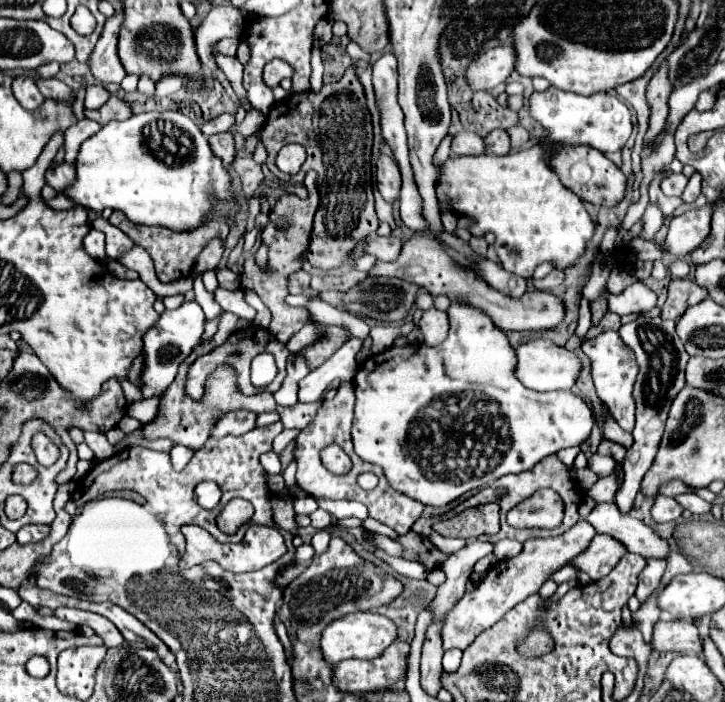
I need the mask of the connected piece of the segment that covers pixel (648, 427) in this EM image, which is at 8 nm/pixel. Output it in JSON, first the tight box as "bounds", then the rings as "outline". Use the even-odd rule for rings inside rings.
{"bounds":[616,317,688,513],"outline":[[[660,317],[652,319],[634,319],[626,325],[620,327],[620,335],[624,343],[634,351],[640,373],[638,381],[634,385],[634,399],[636,399],[636,427],[634,427],[634,445],[628,449],[626,459],[624,459],[624,485],[616,493],[616,505],[622,513],[628,513],[634,507],[634,497],[640,489],[640,481],[650,469],[662,433],[664,433],[664,423],[668,417],[668,409],[672,399],[678,395],[678,391],[684,387],[684,369],[688,363],[688,353],[684,351],[684,345],[680,343],[674,321],[664,321]]]}

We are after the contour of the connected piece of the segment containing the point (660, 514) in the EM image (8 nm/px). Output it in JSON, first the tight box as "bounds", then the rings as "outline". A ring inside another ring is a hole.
{"bounds":[652,495,682,523],"outline":[[[658,495],[652,507],[652,519],[656,523],[668,523],[668,521],[676,521],[682,517],[682,507],[672,499],[672,497],[664,497]]]}

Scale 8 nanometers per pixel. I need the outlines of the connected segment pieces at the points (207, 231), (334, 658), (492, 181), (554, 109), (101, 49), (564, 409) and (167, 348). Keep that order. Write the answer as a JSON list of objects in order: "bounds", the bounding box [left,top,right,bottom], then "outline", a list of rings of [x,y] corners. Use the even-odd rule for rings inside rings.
[{"bounds":[108,211,230,283],"outline":[[[114,211],[108,219],[112,225],[116,225],[118,229],[122,229],[136,245],[144,247],[148,251],[148,255],[154,261],[156,267],[156,275],[162,283],[172,283],[176,279],[188,277],[192,273],[192,267],[196,263],[196,255],[200,255],[200,251],[208,245],[208,241],[212,239],[220,239],[226,241],[230,227],[224,221],[212,221],[206,223],[202,227],[198,227],[196,231],[188,231],[188,233],[178,233],[178,231],[170,231],[166,227],[148,227],[148,225],[136,225],[132,221],[128,221],[128,217],[124,217],[122,211]]]},{"bounds":[320,611,398,665],"outline":[[[364,611],[364,613],[350,613],[346,617],[340,617],[334,623],[330,623],[322,633],[320,645],[322,645],[324,659],[330,665],[334,665],[334,663],[340,663],[344,659],[376,659],[396,639],[398,639],[398,627],[394,621],[390,621],[384,615]]]},{"bounds":[436,145,596,279],"outline":[[[542,145],[504,157],[480,155],[448,159],[440,169],[436,193],[458,215],[476,219],[470,227],[472,235],[482,237],[486,231],[492,231],[496,235],[494,249],[502,267],[526,279],[544,261],[552,261],[556,269],[568,269],[584,253],[596,227],[580,197],[564,189],[548,165]]]},{"bounds":[528,87,632,153],"outline":[[[548,87],[542,93],[534,91],[528,101],[530,101],[528,105],[530,117],[536,119],[540,125],[544,125],[544,129],[548,131],[544,139],[546,143],[590,145],[602,153],[612,153],[620,151],[632,133],[630,109],[624,103],[620,103],[620,99],[614,93],[596,93],[584,97],[570,91],[560,91],[556,87]]]},{"bounds":[88,15,126,85],"outline":[[[114,15],[114,17],[106,19],[106,25],[104,25],[100,39],[90,55],[90,61],[88,61],[90,73],[102,85],[120,83],[126,77],[126,71],[120,65],[120,59],[116,55],[116,43],[118,43],[116,39],[118,39],[118,31],[120,31],[122,21],[124,21],[122,15]]]},{"bounds":[352,299,596,507],"outline":[[[456,299],[456,303],[450,303],[448,313],[450,313],[450,333],[446,341],[442,341],[436,347],[426,345],[406,345],[402,349],[390,347],[388,351],[366,359],[354,377],[354,389],[356,389],[356,409],[352,425],[354,451],[358,453],[360,459],[380,465],[396,491],[430,507],[450,505],[464,493],[486,485],[492,473],[494,479],[498,479],[504,473],[520,473],[532,469],[538,461],[564,447],[580,447],[590,437],[590,431],[596,421],[588,403],[582,397],[574,395],[572,391],[552,391],[552,393],[528,391],[514,375],[516,353],[506,333],[500,331],[500,327],[496,327],[492,319],[484,315],[484,311],[476,311],[476,307],[468,307],[468,303]],[[438,399],[440,399],[440,419],[436,419]],[[492,461],[496,461],[498,465],[494,467]]]},{"bounds":[142,301,204,397],"outline":[[[184,301],[174,311],[164,311],[160,321],[144,335],[144,351],[146,351],[146,369],[142,373],[142,395],[152,397],[156,391],[164,391],[176,377],[178,365],[190,355],[190,351],[200,343],[204,333],[204,311],[196,301]]]}]

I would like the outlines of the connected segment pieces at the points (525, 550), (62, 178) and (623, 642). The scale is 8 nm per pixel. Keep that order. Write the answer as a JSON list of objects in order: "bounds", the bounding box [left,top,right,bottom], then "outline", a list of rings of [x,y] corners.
[{"bounds":[442,520,596,649],"outline":[[[579,520],[572,529],[558,537],[546,537],[546,539],[532,539],[522,543],[522,551],[506,561],[494,563],[492,569],[488,569],[486,577],[480,579],[480,583],[474,587],[474,591],[468,591],[456,607],[446,615],[444,627],[442,627],[442,639],[444,649],[466,649],[484,629],[492,627],[496,621],[500,621],[514,605],[524,601],[528,595],[534,595],[540,591],[544,581],[552,577],[558,569],[562,569],[570,559],[574,559],[578,553],[582,553],[592,537],[596,535],[591,524]]]},{"bounds":[46,163,76,193],"outline":[[[62,163],[62,165],[58,165],[56,169],[52,169],[52,171],[46,173],[46,183],[48,183],[50,187],[54,187],[56,193],[62,193],[64,187],[68,187],[68,183],[72,183],[74,177],[76,177],[74,165]]]},{"bounds":[610,627,652,685],"outline":[[[620,627],[612,641],[610,641],[610,651],[614,655],[620,655],[620,657],[632,657],[640,663],[640,677],[638,677],[638,685],[644,685],[644,675],[648,671],[648,657],[652,653],[652,645],[648,645],[644,639],[642,639],[642,633],[632,627],[632,629],[624,629]]]}]

